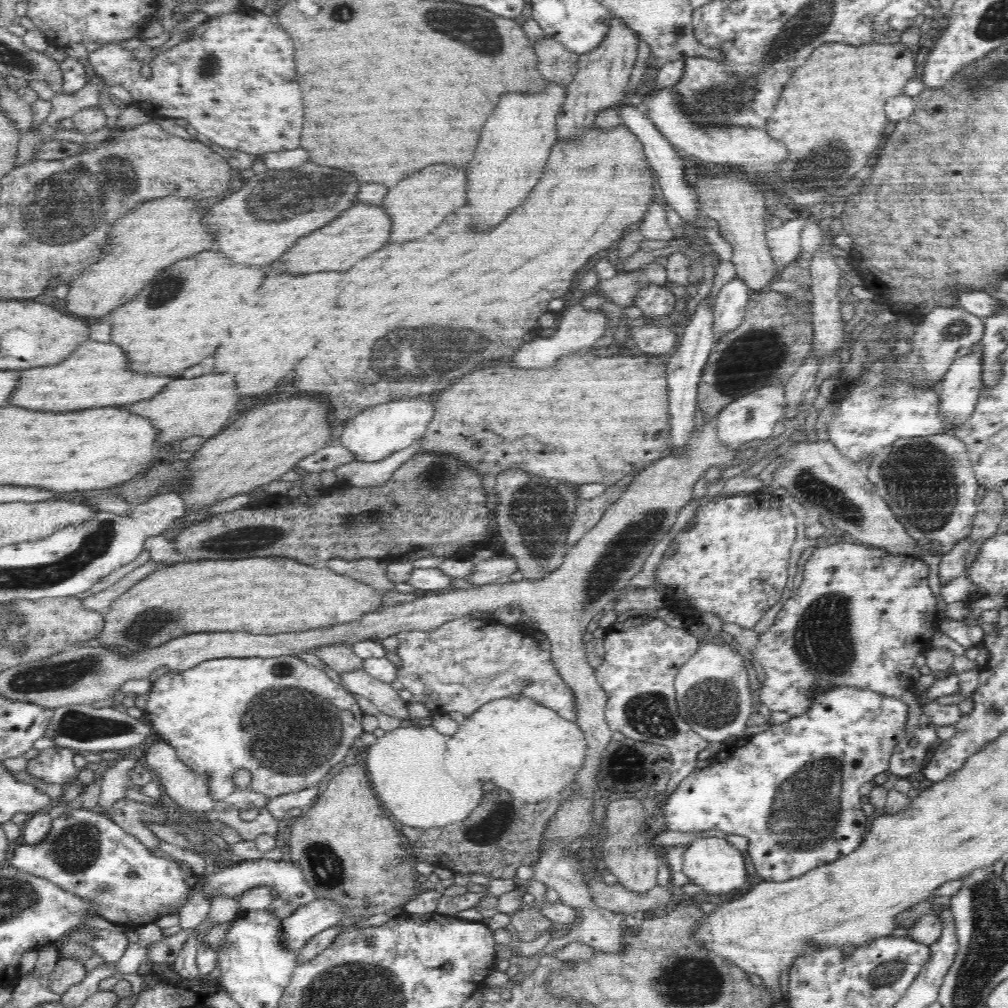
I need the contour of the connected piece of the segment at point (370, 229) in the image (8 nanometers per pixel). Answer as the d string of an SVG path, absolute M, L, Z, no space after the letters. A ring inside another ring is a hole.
M357 203L348 210L341 212L330 226L324 226L322 230L316 230L314 234L308 234L306 238L300 238L282 258L272 262L270 266L264 266L262 270L268 274L272 268L282 270L286 274L310 274L310 272L322 272L322 270L348 270L352 268L360 258L368 256L370 252L380 250L388 236L390 236L390 218L380 206L366 206Z

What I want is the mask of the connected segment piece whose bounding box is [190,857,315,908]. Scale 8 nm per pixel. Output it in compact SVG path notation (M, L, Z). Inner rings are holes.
M286 857L278 860L266 858L249 861L230 860L230 866L216 871L216 874L210 874L204 880L204 886L202 886L202 883L197 883L195 887L192 887L190 897L193 896L195 891L200 891L202 895L208 895L212 899L220 896L238 897L256 886L263 885L275 889L282 900L290 901L290 903L296 905L296 908L315 899L315 893L303 878L302 869L294 861L287 860Z

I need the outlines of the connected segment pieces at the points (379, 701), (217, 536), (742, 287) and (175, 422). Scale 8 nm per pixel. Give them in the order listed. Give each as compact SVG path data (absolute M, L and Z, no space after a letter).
M364 669L340 672L340 679L346 690L370 699L376 704L379 712L398 718L400 721L413 719L406 707L408 702L398 695L398 690L395 690L390 683L370 676Z
M418 452L412 458L409 458L394 474L392 478L382 484L382 486L364 486L352 488L332 488L332 492L328 495L320 495L314 498L308 498L306 503L302 503L298 498L291 498L287 494L266 494L261 497L256 497L251 500L245 507L225 513L218 513L208 517L206 520L197 524L192 524L176 538L171 537L175 543L175 548L179 552L184 552L190 561L200 560L236 560L240 558L254 558L256 556L262 557L282 557L298 561L300 564L310 566L322 566L327 560L331 558L343 558L344 560L356 560L363 558L374 558L383 560L386 556L396 556L396 554L410 553L416 549L423 548L430 550L433 556L443 556L446 558L472 558L472 554L477 550L488 549L494 540L494 532L491 532L493 526L497 524L496 518L493 518L494 513L486 507L486 495L482 488L482 476L469 466L466 466L451 456L451 454L434 454L433 452Z
M737 277L722 286L713 307L716 343L742 324L750 294L746 282Z
M206 374L206 376L200 376L200 378L172 380L166 386L166 390L162 390L154 398L142 400L142 402L134 402L134 404L130 404L126 408L132 414L148 418L152 422L152 426L158 430L158 442L164 444L164 442L172 442L172 440L188 438L188 436L204 436L204 438L208 438L208 436L218 434L226 426L230 416L238 416L238 414L232 414L232 410L236 410L238 402L240 402L240 398L234 392L234 376L232 374Z

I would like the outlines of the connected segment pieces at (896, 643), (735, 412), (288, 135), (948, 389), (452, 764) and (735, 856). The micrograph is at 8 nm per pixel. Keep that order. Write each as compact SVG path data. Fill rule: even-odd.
M848 539L846 542L838 544L838 546L822 546L822 550L814 550L814 554L810 554L808 562L804 564L802 576L799 576L796 582L795 594L798 598L796 600L790 598L786 604L782 605L781 610L775 617L774 624L766 632L759 635L758 642L753 648L753 658L758 660L758 664L762 666L765 672L765 680L761 682L762 687L759 688L759 699L770 711L784 711L790 713L793 717L804 714L808 710L808 704L811 701L811 694L814 693L814 690L825 690L834 686L859 687L860 689L873 690L875 693L882 693L902 699L908 705L908 723L905 728L904 737L898 742L889 761L888 774L898 776L899 778L912 778L915 773L921 772L925 768L934 745L939 742L936 725L924 714L923 705L918 704L914 682L910 681L908 677L909 670L914 670L914 659L918 658L919 651L929 651L932 648L931 635L937 630L939 622L938 612L935 612L936 597L934 597L928 585L929 568L924 561L919 560L915 556L896 555L895 553L888 554L886 550L882 549L878 552L874 547L858 546L858 544L858 542L854 540L850 542L850 539ZM824 598L838 598L838 602L834 602L834 606L822 606L822 604L828 602ZM911 740L918 740L916 746L910 746Z
M772 385L755 390L752 394L743 395L742 398L730 402L730 405L724 406L722 411L717 414L715 418L717 437L730 450L738 448L745 442L750 442L750 440L766 439L772 436L774 426L780 420L786 407L784 385Z
M244 5L244 10L240 12L234 11L228 14L222 14L217 18L209 19L199 25L192 31L192 36L188 36L185 41L178 43L169 50L156 55L150 62L147 72L142 71L143 62L139 62L135 58L135 52L123 48L116 43L107 43L102 45L97 50L88 53L88 66L92 74L99 76L108 87L123 86L130 92L133 102L136 107L152 118L168 117L174 119L188 120L190 126L194 127L196 132L200 132L208 137L212 142L224 148L238 149L248 154L260 156L268 152L280 152L280 150L294 150L300 146L300 134L302 134L302 124L304 124L304 112L302 112L302 98L300 98L300 84L296 80L296 64L294 64L294 42L290 40L290 36L282 30L276 28L274 17L268 16L262 11L254 8L249 8Z
M976 342L970 354L956 358L950 364L941 383L937 385L942 390L938 405L939 415L953 424L947 430L948 433L953 433L974 412L983 388L981 362L981 344Z
M524 695L521 697L504 697L496 698L496 700L483 704L480 709L475 713L472 713L469 717L466 717L464 721L458 724L457 731L450 736L446 748L448 748L448 754L446 756L446 770L452 772L454 778L458 778L460 782L462 780L481 780L481 781L492 781L496 787L502 790L506 790L512 797L522 800L522 802L546 802L546 799L554 799L556 796L562 794L566 788L575 782L575 775L582 769L582 766L586 759L588 751L587 741L585 740L582 729L575 723L575 721L569 721L562 718L555 710L552 710Z
M708 837L694 839L683 854L682 872L690 882L704 890L706 894L722 894L734 888L740 888L746 882L746 864L749 863L745 852L738 850L726 839Z

